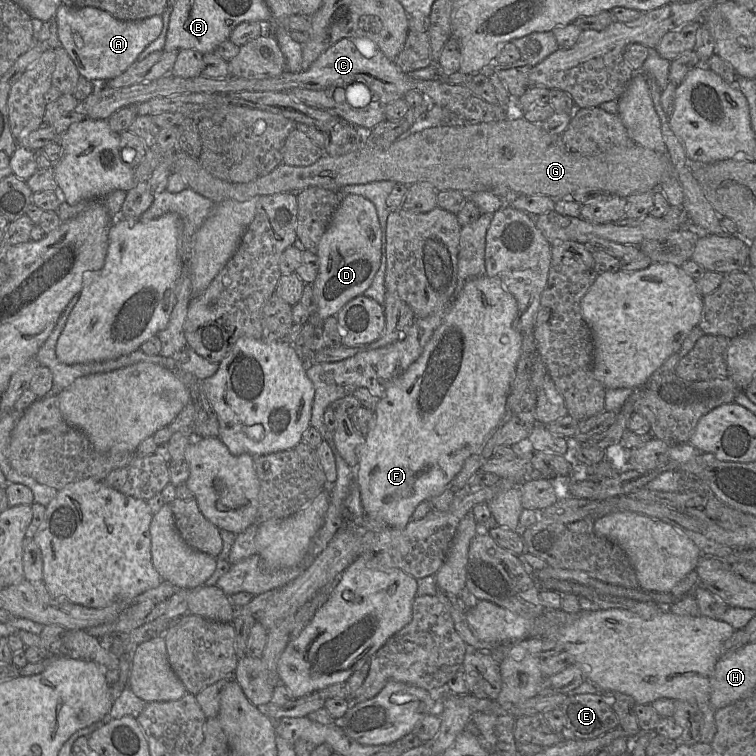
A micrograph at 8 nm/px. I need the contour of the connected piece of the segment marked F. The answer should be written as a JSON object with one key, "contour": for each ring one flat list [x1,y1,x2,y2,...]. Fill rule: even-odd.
{"contour":[[483,275,469,280,452,309,425,346,420,357,391,384,384,396,379,399,374,411,374,427,366,435,365,442,356,449,358,459,357,483,362,506,367,516,374,520,381,520,391,528,404,528,411,521,412,515,420,503,429,501,452,486,455,477,461,471,466,459,477,452,479,447,504,419,506,402,515,378,517,362,522,354,523,337,516,328,517,315,517,302,505,289,499,278]]}

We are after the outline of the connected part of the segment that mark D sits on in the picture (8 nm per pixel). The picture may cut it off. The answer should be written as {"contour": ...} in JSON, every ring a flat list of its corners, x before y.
{"contour":[[343,195,316,251,318,275,312,283,317,298,317,314,325,320,336,314,371,286,382,258,382,231,375,205,359,195]]}

